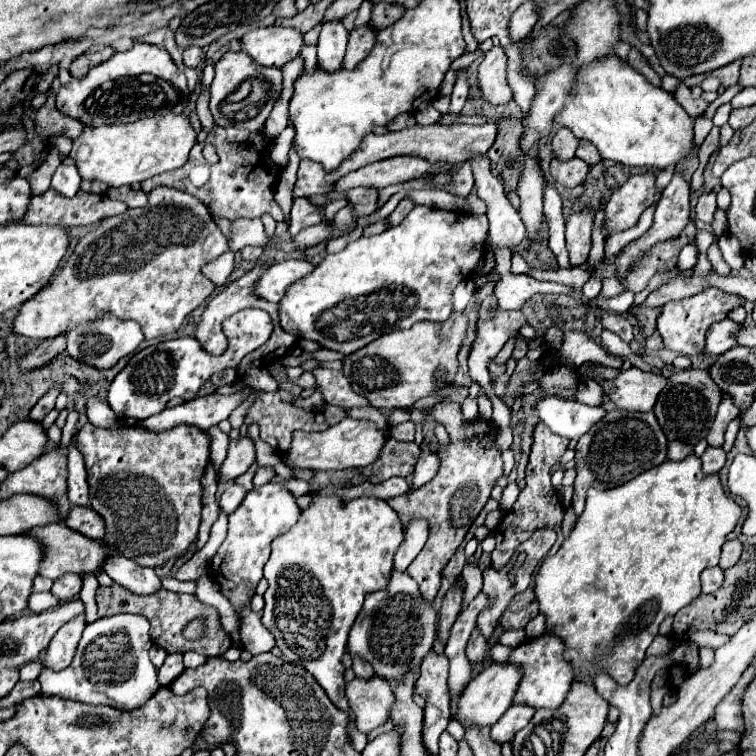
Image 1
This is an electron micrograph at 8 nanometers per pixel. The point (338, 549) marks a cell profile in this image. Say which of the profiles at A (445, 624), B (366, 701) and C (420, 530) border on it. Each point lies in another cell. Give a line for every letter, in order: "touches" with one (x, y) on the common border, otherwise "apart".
A: apart
B: touches (345, 696)
C: touches (398, 547)

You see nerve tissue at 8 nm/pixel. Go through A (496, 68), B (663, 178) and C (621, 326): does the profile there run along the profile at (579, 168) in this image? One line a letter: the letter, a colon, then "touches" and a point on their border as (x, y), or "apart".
A: apart
B: apart
C: apart

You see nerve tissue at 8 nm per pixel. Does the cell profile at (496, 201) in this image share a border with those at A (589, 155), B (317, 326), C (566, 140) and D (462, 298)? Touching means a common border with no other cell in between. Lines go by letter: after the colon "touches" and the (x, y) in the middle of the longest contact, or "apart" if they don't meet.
A: apart
B: touches (488, 222)
C: apart
D: apart

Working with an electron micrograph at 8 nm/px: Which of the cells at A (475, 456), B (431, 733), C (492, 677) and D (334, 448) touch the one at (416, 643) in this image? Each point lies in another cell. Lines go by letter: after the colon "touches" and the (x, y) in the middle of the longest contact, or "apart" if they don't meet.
A: touches (418, 586)
B: touches (423, 658)
C: apart
D: apart

